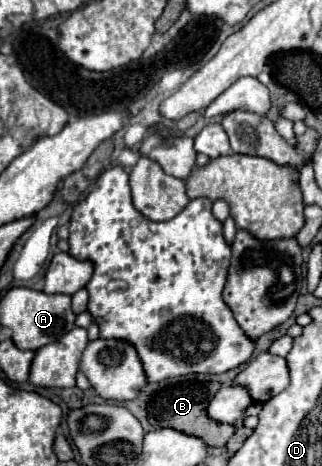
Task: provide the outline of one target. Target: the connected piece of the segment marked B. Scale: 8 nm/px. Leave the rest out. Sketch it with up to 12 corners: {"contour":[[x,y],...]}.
{"contour":[[176,382],[152,394],[148,422],[226,446],[232,424],[206,416],[218,382]]}

